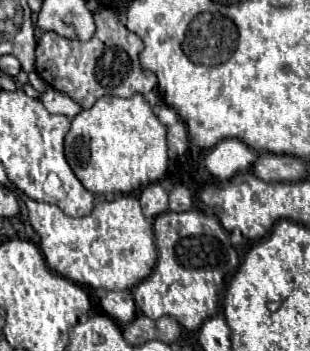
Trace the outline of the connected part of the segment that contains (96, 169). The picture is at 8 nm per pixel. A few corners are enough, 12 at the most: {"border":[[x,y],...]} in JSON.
{"border":[[106,95],[64,141],[90,193],[166,175],[166,127],[142,95]]}

